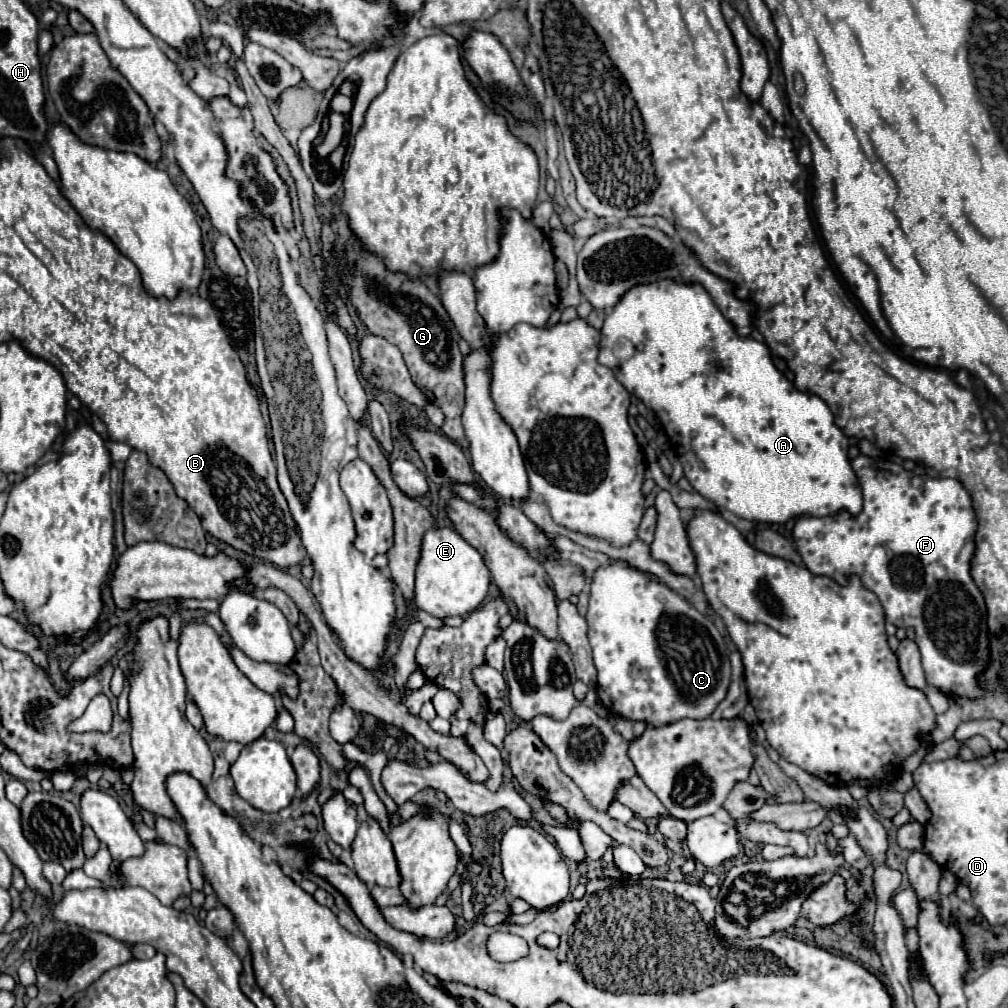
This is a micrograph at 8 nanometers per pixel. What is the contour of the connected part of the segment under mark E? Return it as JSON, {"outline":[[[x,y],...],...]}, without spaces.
{"outline":[[[449,527],[429,529],[423,537],[421,559],[415,577],[415,605],[433,617],[467,615],[477,609],[489,591],[489,569],[479,551]]]}

